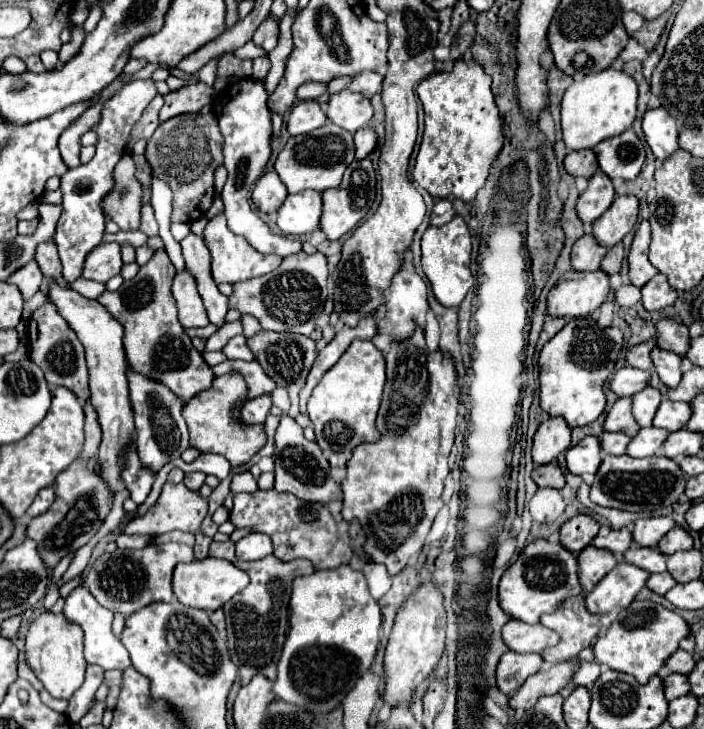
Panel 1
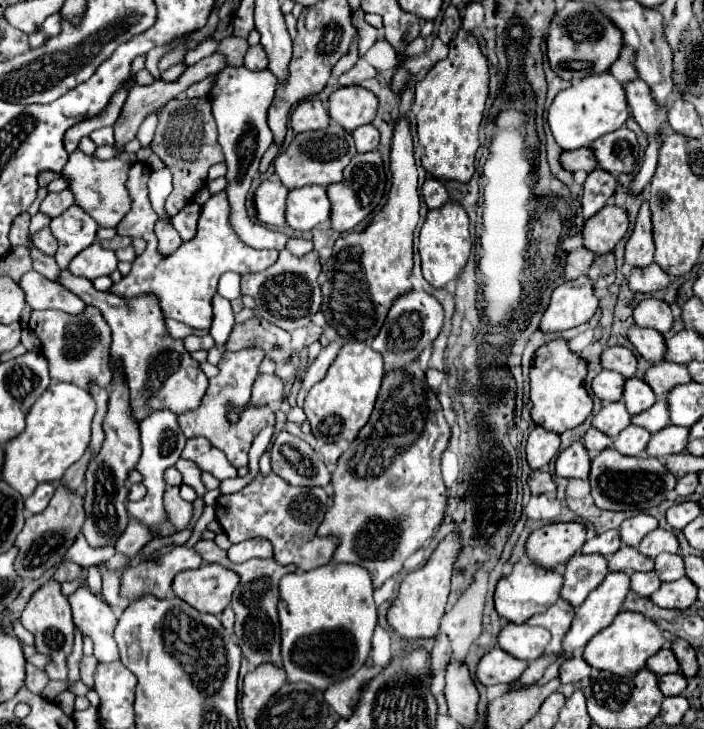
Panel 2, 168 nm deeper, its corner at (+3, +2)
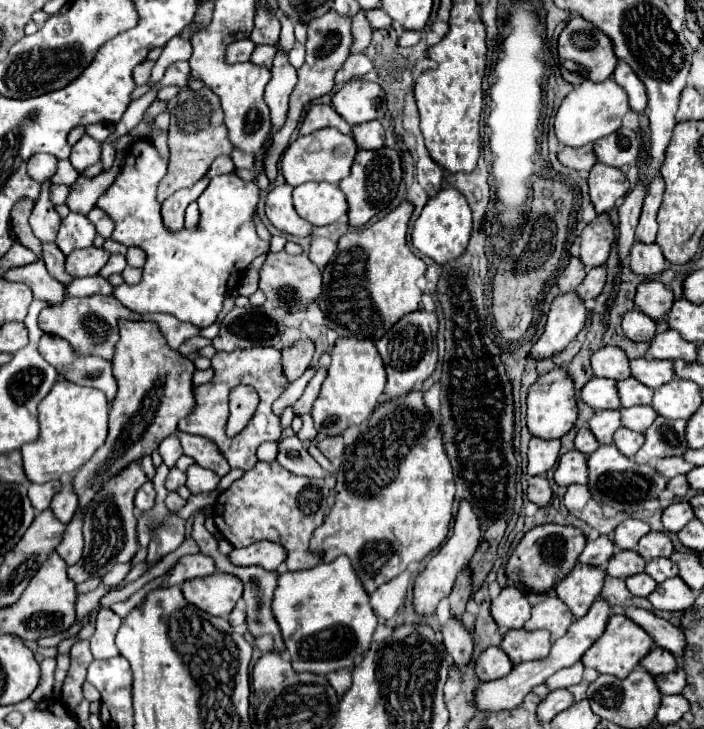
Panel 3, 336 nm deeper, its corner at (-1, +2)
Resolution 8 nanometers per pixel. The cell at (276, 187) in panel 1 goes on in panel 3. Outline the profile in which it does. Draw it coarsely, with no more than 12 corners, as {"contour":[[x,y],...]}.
{"contour":[[292,186],[266,198],[268,220],[284,234],[306,238],[312,224],[292,206]]}

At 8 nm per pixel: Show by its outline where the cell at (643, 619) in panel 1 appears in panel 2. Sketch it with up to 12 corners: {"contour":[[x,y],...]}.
{"contour":[[622,610],[586,644],[598,670],[636,676],[662,650],[664,632]]}

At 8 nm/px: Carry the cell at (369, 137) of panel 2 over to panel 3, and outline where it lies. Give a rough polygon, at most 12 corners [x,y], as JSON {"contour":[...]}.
{"contour":[[378,120],[354,126],[358,148],[384,146],[384,128]]}

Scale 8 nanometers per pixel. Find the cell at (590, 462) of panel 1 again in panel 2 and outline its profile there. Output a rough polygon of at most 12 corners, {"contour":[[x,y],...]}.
{"contour":[[574,442],[556,458],[556,476],[588,478],[590,456]]}

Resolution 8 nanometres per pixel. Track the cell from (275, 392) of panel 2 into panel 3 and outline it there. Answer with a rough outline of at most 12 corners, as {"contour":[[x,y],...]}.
{"contour":[[300,338],[282,350],[284,374],[294,382],[312,362],[314,342]]}

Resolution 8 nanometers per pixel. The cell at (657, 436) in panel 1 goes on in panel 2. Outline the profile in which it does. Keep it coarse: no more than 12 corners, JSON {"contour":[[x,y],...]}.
{"contour":[[630,424],[614,448],[620,454],[640,456],[648,446],[650,432]]}

